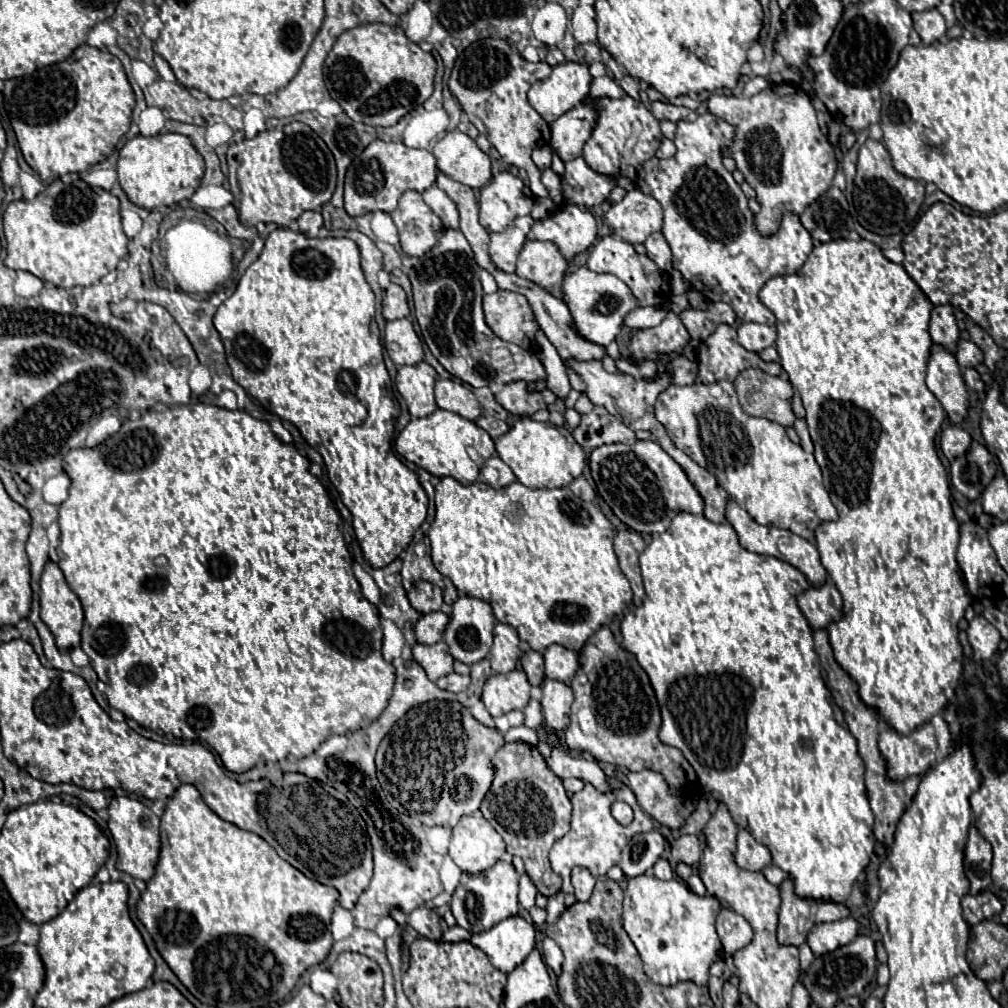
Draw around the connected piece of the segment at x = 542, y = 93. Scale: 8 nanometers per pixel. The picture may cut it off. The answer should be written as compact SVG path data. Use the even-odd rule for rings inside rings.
M565 61L553 67L547 79L533 83L527 97L531 107L547 123L553 123L589 95L591 79L587 63Z

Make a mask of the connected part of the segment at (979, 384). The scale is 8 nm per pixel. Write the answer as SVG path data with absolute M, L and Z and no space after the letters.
M965 369L963 371L963 379L965 379L967 387L973 389L973 391L981 391L985 387L983 381L981 381L981 377L979 377L979 373L975 369Z

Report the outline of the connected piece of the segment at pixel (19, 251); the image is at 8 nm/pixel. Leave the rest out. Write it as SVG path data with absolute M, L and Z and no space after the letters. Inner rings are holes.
M57 179L33 201L9 203L3 213L3 227L7 239L5 265L29 271L63 289L99 281L127 255L129 239L121 227L119 199L81 179L71 185Z

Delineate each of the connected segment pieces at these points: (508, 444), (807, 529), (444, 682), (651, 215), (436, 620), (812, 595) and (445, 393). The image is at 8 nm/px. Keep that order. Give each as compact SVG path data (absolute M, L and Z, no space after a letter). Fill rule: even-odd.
M531 417L519 419L503 437L495 441L497 455L513 469L519 483L531 489L553 489L567 487L587 467L587 455L583 447L573 439L565 427L551 423L539 423Z
M733 383L669 385L657 397L655 419L665 427L675 447L713 473L729 497L759 525L787 529L813 543L817 525L837 519L815 457L793 443L779 423L747 415L737 401Z
M449 673L449 675L441 677L441 679L437 679L437 687L453 691L453 693L465 691L469 687L469 683L471 683L469 675L457 675L457 673Z
M639 189L629 191L623 201L613 203L605 219L615 235L633 245L645 241L651 233L661 231L663 227L661 205Z
M433 611L433 613L423 615L415 625L417 641L425 643L425 645L433 645L433 643L441 641L447 623L449 623L449 615L443 611Z
M827 581L821 589L811 587L809 591L801 593L797 597L797 603L813 631L827 629L829 623L841 619L841 593L831 581Z
M439 379L435 383L435 399L441 409L455 411L465 419L475 421L481 415L481 403L473 391L457 379Z

